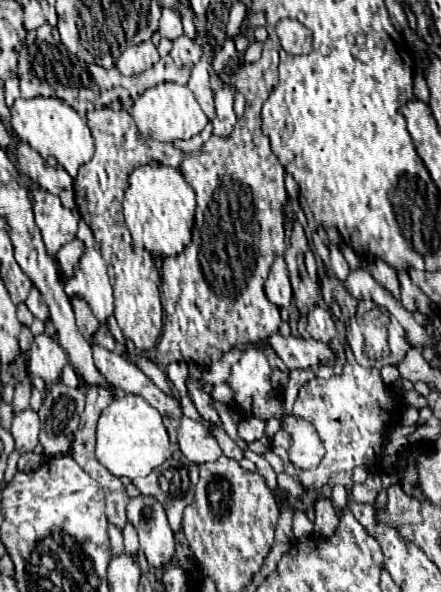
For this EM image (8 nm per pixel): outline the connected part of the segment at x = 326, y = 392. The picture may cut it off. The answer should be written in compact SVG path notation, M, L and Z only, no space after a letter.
M348 354L348 364L344 366L342 376L332 376L330 380L314 378L306 382L298 392L298 398L294 402L292 414L296 418L308 420L316 430L318 436L326 448L324 458L320 460L316 470L298 470L290 460L288 460L288 448L290 448L290 438L286 438L286 430L278 430L272 438L272 452L280 456L284 462L284 472L286 474L298 474L302 486L306 490L320 490L324 484L336 486L344 484L348 490L354 486L352 482L352 470L356 466L368 466L370 470L376 470L378 464L382 462L382 446L386 438L386 428L398 420L402 414L404 404L400 404L400 396L388 388L380 372L376 368L362 368L352 354Z

